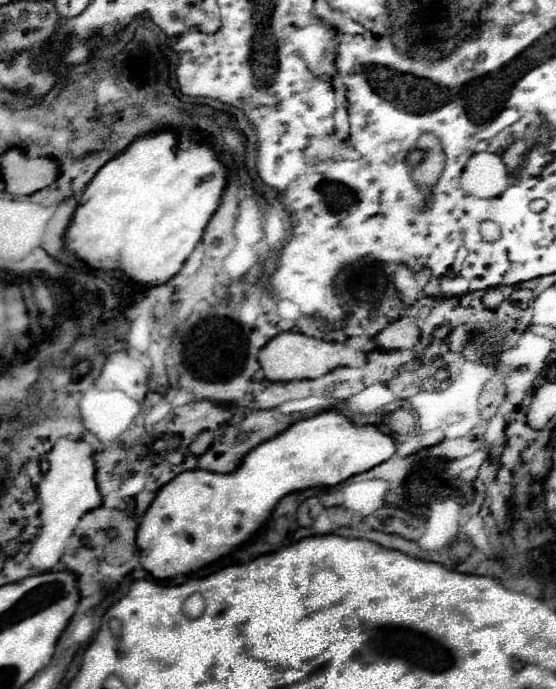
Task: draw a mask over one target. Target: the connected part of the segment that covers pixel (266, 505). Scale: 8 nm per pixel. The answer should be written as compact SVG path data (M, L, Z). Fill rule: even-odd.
M327 410L259 444L231 474L181 472L157 492L139 524L139 564L157 580L195 572L247 542L265 526L283 496L321 486L319 482L339 484L385 462L395 450L395 440L381 434L375 426L355 426L343 414Z

